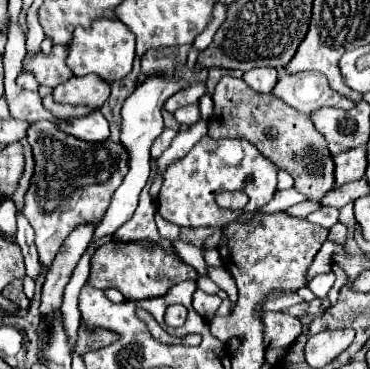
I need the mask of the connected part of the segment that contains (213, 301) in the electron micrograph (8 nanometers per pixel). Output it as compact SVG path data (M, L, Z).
M201 289L193 297L193 307L201 317L210 320L218 310L222 299L217 294L206 294Z

